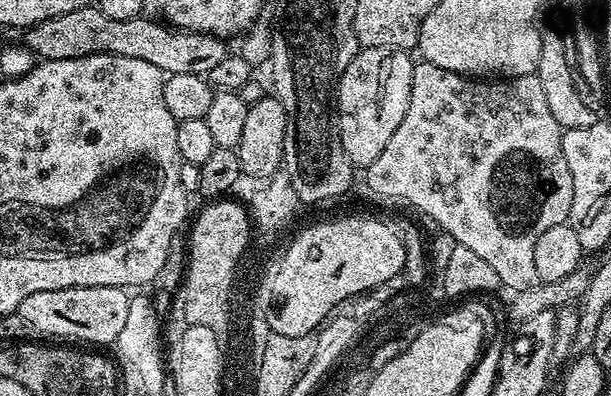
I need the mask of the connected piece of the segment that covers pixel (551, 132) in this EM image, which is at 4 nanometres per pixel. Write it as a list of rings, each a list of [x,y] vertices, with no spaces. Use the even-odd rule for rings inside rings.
[[[425,61],[415,62],[412,69],[412,93],[408,97],[408,109],[404,112],[404,121],[392,133],[392,141],[384,145],[384,153],[372,161],[370,167],[365,168],[366,187],[374,195],[382,199],[395,199],[398,203],[407,203],[415,207],[422,215],[427,215],[438,229],[451,235],[457,246],[472,249],[492,269],[496,269],[496,277],[500,277],[502,287],[511,291],[523,291],[525,287],[532,287],[539,282],[536,273],[536,241],[540,241],[546,230],[552,225],[567,222],[572,209],[572,173],[568,169],[568,161],[564,161],[562,148],[562,127],[556,125],[556,117],[548,110],[548,101],[544,98],[544,88],[540,86],[537,74],[519,75],[509,81],[479,81],[474,77],[457,75],[448,69],[440,69],[440,65],[432,65]]]

